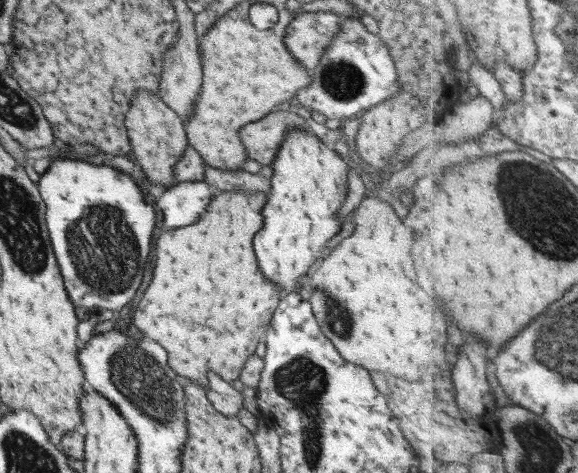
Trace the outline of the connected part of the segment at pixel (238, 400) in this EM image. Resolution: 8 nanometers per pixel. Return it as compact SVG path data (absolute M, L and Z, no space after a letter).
M212 372L206 374L206 379L208 385L205 396L214 410L224 416L237 417L243 408L243 396Z

